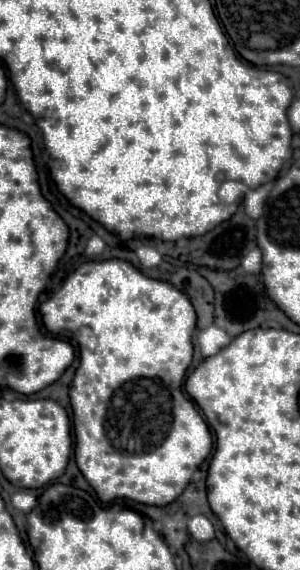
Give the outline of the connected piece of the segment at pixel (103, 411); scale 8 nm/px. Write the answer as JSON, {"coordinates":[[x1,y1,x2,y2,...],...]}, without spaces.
{"coordinates":[[107,259,107,261,87,261,87,263,83,263,75,273,71,273,67,277,67,281,63,283,63,287,57,293,53,293,45,303,41,303,39,311,43,315,45,327,51,333,63,335,67,339,71,339,75,335,77,343,81,347,81,363,79,363,77,375,71,383,73,391,69,389,69,397,73,399,73,403,71,403,71,407,73,407,73,429,75,429,75,439,77,439,77,443,75,443,75,461,77,461,77,467,81,469,81,473,85,475,85,479,89,481,89,485,95,489,97,497,101,501,127,497,127,499,133,499,133,501,139,501,139,503,145,503,145,505,169,505,171,501,175,501,183,493,187,483,191,481,194,470,205,461,205,457,213,449,213,437,211,437,211,431,209,431,207,423,203,421,203,417,195,409,193,401,183,391,185,373,187,373,187,369,193,361,193,341,191,341,191,337,193,337,193,331,195,331,195,325,197,325,197,313,191,305,191,299,167,281,147,277,145,273,141,273,137,267,133,267,125,259]]}

